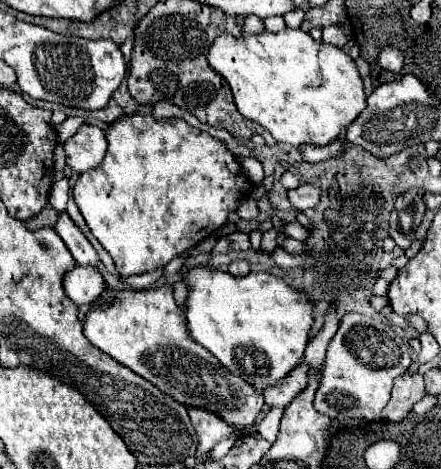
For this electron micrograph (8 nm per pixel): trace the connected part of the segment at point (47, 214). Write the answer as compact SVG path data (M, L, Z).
M47 206L43 212L39 212L37 216L33 216L31 220L27 220L27 228L29 230L37 230L37 228L55 228L57 224L57 210Z

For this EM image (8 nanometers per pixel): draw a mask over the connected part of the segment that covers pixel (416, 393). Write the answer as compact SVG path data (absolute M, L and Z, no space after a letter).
M419 372L399 376L391 390L391 400L383 408L383 418L389 422L401 422L407 418L413 404L419 402L425 394L425 382Z

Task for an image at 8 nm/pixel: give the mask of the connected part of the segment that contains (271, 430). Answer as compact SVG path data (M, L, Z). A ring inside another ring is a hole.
M269 408L257 422L258 434L273 444L277 439L283 408Z

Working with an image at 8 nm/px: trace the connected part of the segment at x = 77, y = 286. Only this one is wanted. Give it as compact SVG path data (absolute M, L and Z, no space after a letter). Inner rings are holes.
M75 266L63 276L63 288L67 298L71 298L77 306L93 302L101 290L105 288L105 280L101 272L93 266Z

